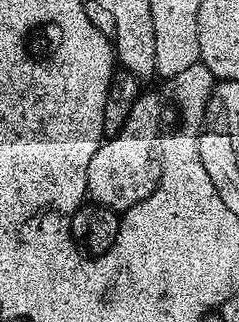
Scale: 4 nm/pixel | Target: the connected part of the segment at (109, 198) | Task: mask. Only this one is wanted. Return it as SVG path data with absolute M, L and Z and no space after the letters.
M141 91L134 106L130 106L130 118L126 118L122 130L107 137L94 158L90 158L87 195L91 203L113 208L122 214L130 206L138 206L142 198L150 198L150 194L154 194L160 177L158 145L162 139L160 119L163 116L163 102L152 92Z

